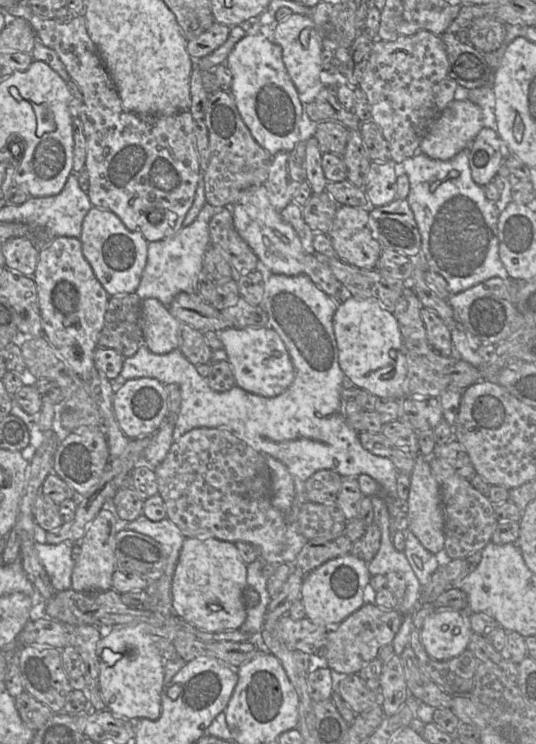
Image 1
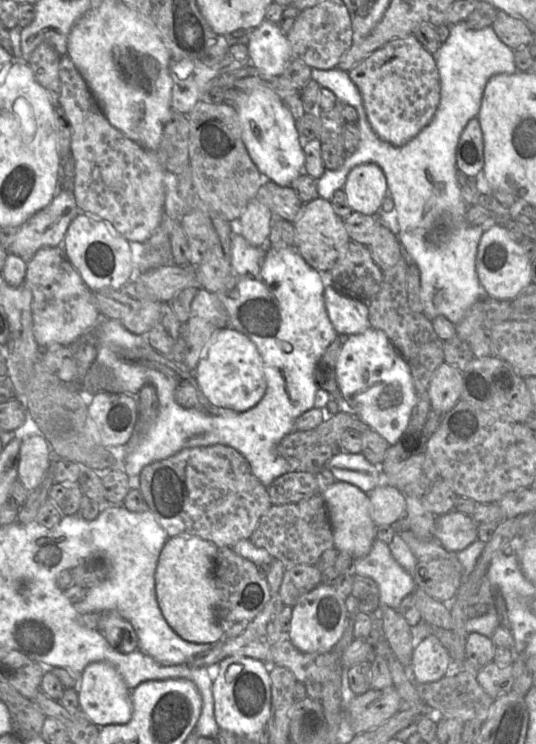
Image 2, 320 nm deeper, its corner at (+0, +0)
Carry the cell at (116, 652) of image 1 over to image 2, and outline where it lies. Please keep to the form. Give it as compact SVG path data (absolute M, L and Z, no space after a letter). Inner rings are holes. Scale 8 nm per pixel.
M94 662L83 671L78 688L80 710L98 727L126 724L132 717L131 690L110 664Z

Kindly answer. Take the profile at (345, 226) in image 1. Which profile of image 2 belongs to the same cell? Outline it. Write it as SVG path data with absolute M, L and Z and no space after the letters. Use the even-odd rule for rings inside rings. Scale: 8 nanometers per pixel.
M322 197L303 203L293 226L295 230L295 248L304 260L319 272L331 270L344 252L344 247L351 240L343 219L334 212L331 202Z

